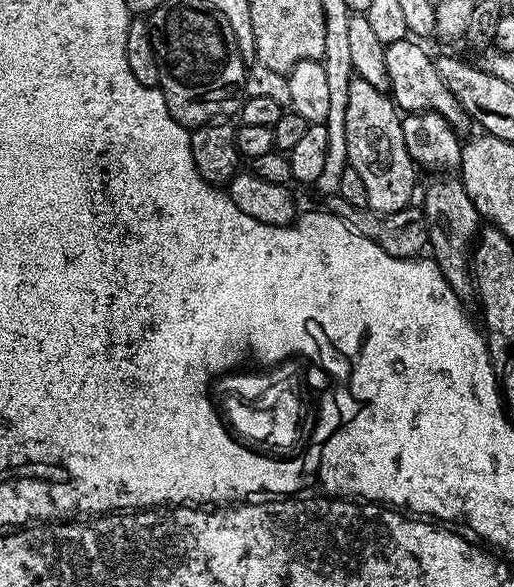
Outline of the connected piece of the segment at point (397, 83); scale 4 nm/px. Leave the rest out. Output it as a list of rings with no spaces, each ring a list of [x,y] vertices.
[[[406,37],[388,44],[385,49],[387,57],[387,77],[389,78],[389,90],[391,98],[402,112],[434,111],[439,113],[453,126],[454,131],[464,133],[471,127],[469,114],[461,107],[459,101],[447,87],[447,81],[439,77],[439,69],[434,56],[428,55],[420,47],[418,40]]]

